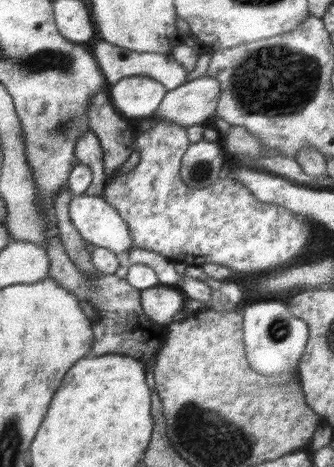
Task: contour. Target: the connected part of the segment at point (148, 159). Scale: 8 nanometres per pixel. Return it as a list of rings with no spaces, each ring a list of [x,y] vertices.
[[[156,121],[145,131],[137,132],[133,141],[134,150],[139,151],[139,163],[131,172],[115,173],[106,180],[102,196],[106,203],[128,224],[133,243],[139,249],[153,251],[174,263],[203,267],[206,264],[224,266],[233,273],[259,273],[278,270],[291,263],[307,248],[311,238],[311,227],[302,215],[295,214],[281,205],[273,205],[256,199],[252,192],[231,173],[226,178],[218,178],[206,188],[189,188],[181,180],[181,161],[190,146],[186,128],[177,123]]]

